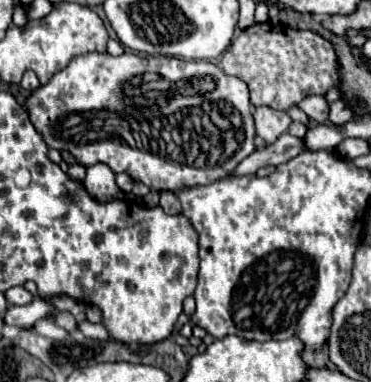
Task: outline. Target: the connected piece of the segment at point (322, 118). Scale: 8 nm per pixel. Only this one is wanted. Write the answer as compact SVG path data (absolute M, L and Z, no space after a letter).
M309 95L299 103L299 107L307 113L307 117L315 119L317 123L327 123L329 119L329 103L323 95Z

